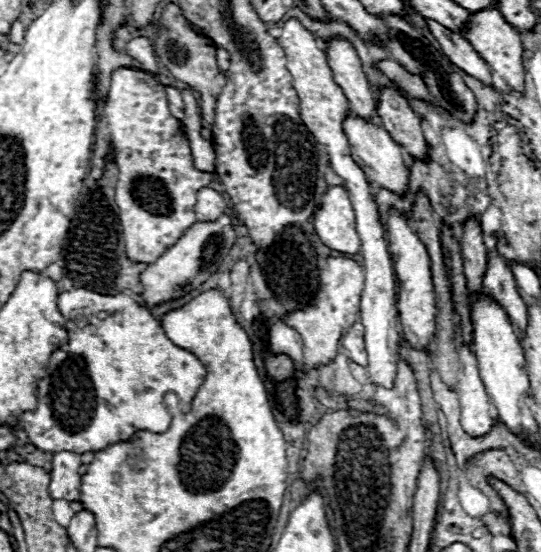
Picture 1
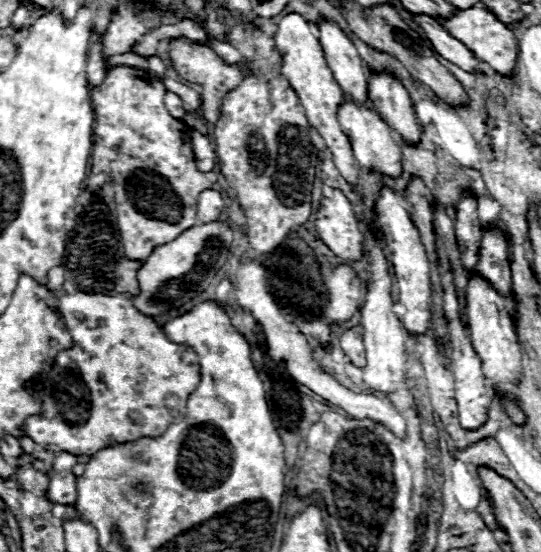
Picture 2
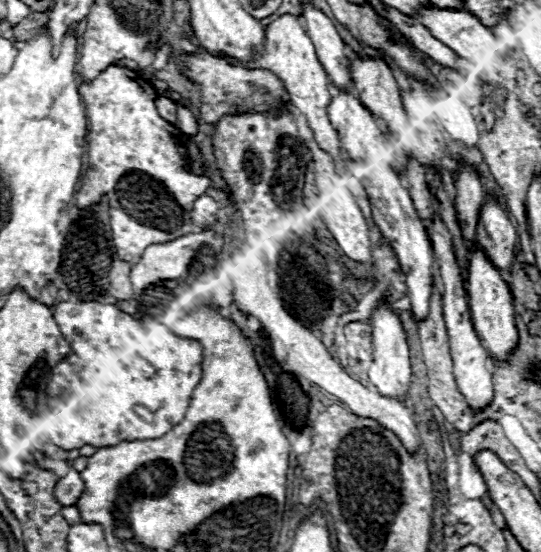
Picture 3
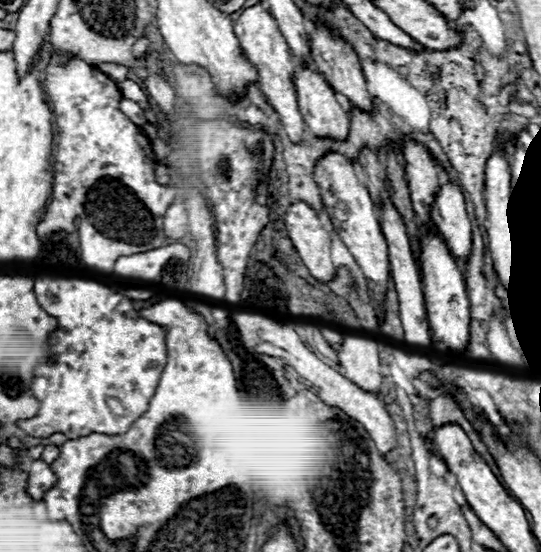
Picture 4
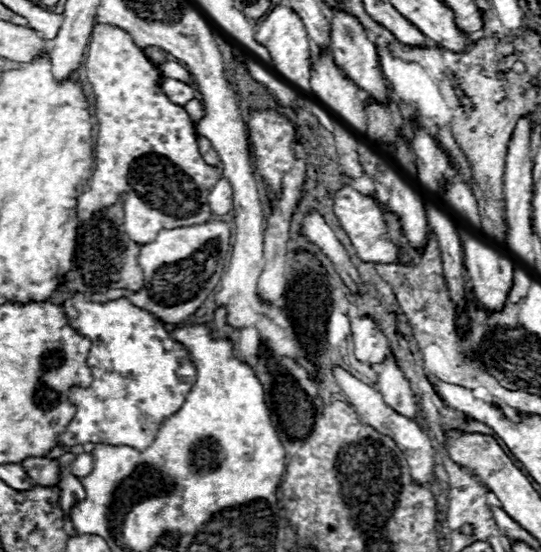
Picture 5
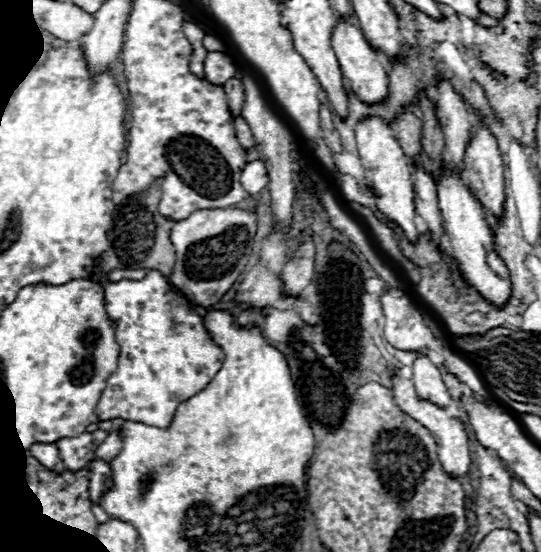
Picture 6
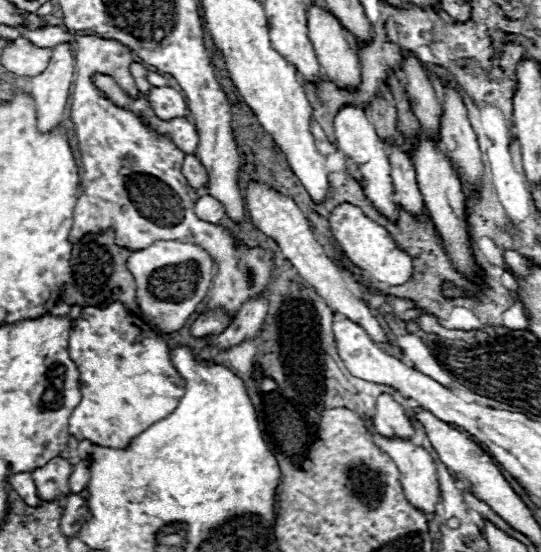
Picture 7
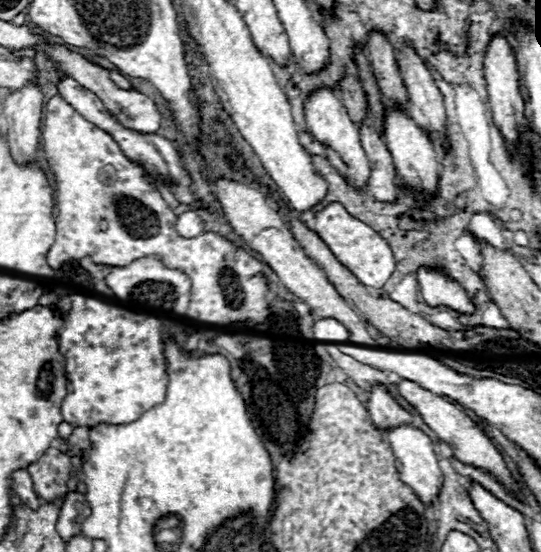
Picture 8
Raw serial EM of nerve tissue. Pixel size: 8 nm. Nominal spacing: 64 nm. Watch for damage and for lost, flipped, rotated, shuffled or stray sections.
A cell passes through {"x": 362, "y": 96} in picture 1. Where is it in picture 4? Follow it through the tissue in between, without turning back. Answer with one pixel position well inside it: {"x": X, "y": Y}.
{"x": 291, "y": 23}

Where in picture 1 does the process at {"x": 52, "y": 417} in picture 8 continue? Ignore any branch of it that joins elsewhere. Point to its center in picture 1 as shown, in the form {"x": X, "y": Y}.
{"x": 16, "y": 344}

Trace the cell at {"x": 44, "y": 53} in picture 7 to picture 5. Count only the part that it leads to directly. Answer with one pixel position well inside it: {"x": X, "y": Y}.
{"x": 19, "y": 44}

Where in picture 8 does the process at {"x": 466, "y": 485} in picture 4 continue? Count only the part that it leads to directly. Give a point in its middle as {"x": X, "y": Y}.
{"x": 471, "y": 446}

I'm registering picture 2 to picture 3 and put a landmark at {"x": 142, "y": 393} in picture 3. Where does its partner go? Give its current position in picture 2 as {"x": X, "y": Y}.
{"x": 136, "y": 398}

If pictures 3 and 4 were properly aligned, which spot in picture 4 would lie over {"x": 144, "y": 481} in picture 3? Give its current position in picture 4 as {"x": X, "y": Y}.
{"x": 113, "y": 472}

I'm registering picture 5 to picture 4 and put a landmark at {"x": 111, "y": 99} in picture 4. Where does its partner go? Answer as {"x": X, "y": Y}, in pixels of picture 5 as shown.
{"x": 156, "y": 80}

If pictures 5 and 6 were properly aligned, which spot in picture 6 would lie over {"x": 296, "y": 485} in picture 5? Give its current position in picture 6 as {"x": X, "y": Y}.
{"x": 325, "y": 465}

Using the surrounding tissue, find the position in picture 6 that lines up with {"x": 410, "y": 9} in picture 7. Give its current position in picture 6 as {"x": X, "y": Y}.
{"x": 435, "y": 2}

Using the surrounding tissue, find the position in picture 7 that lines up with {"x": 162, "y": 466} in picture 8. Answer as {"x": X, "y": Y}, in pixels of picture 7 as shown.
{"x": 169, "y": 474}

